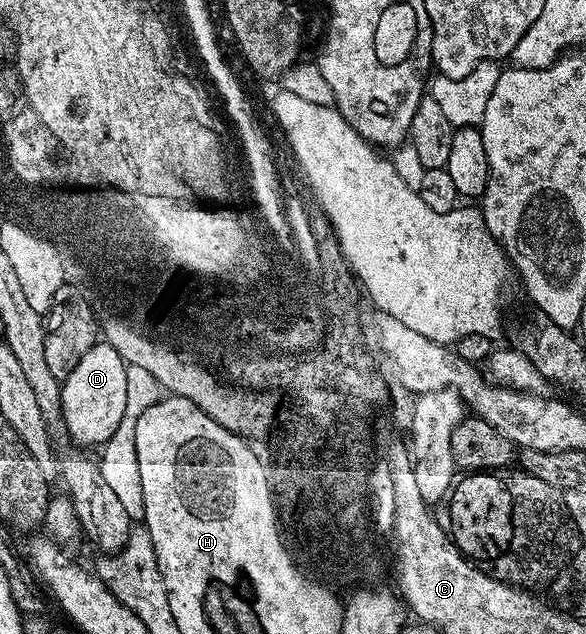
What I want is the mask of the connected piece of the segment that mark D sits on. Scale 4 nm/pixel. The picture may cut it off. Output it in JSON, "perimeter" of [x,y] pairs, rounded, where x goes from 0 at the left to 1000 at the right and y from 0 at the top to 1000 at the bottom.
{"perimeter":[[[167,541],[135,566],[135,574],[114,598],[104,603],[104,647],[111,662],[111,680],[119,696],[131,705],[177,702],[189,686],[196,686],[196,674],[203,674],[203,661],[210,661],[210,648],[217,648],[217,571],[198,543]]]}

